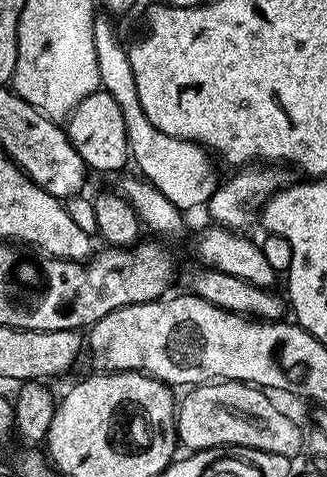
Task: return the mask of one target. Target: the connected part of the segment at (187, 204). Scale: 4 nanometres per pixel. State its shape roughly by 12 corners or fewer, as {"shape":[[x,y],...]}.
{"shape":[[113,19],[94,20],[101,87],[118,103],[129,155],[181,212],[220,183],[203,146],[154,128],[129,47]]}

